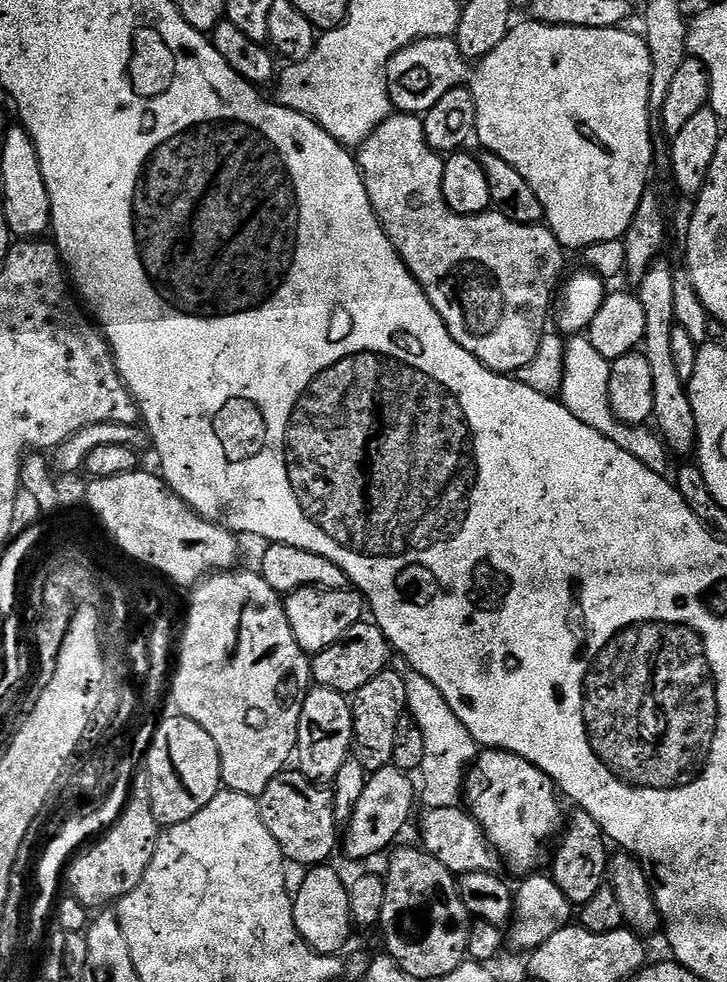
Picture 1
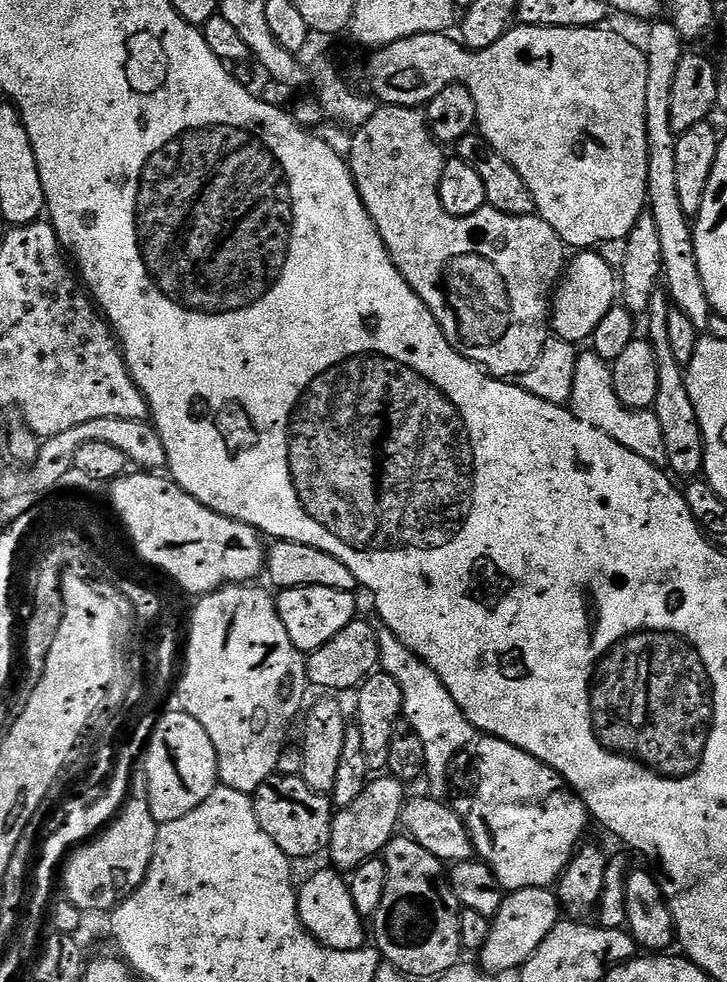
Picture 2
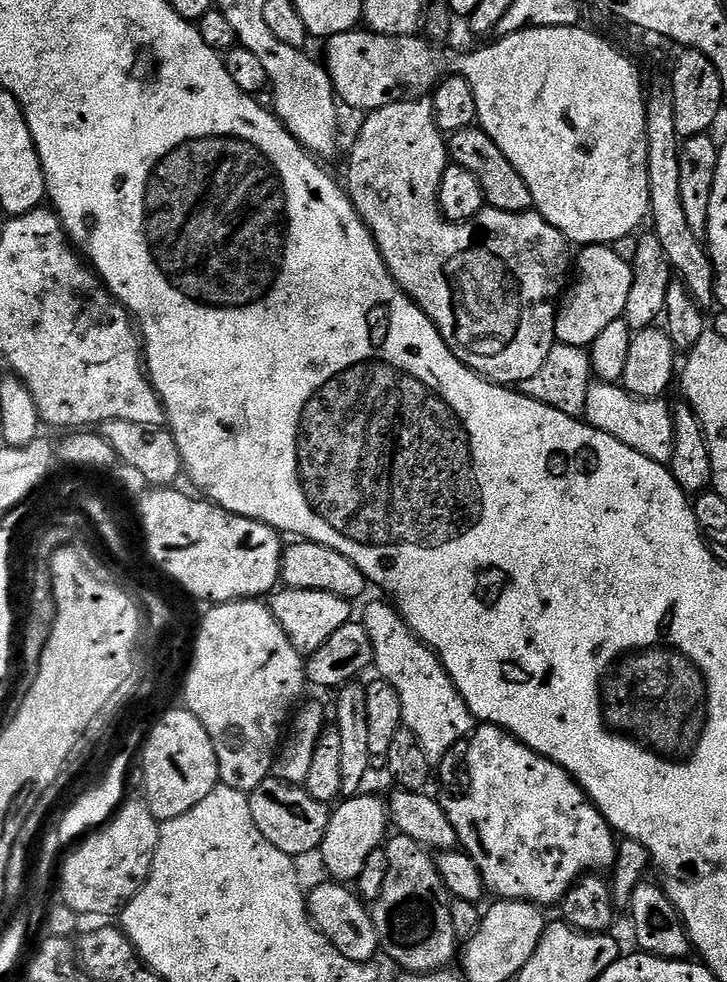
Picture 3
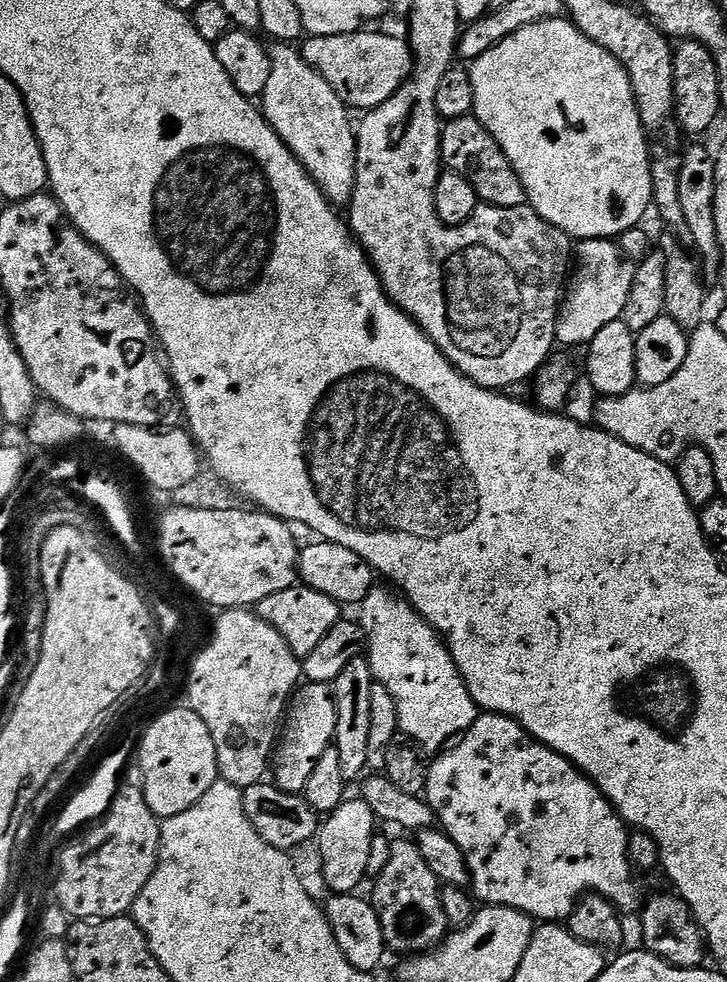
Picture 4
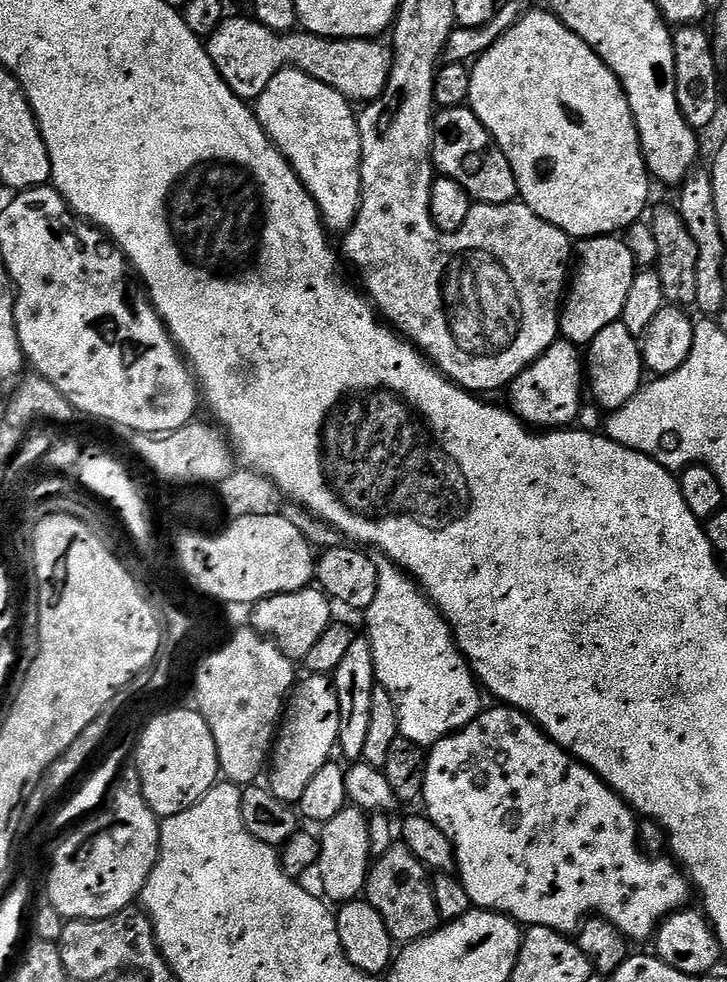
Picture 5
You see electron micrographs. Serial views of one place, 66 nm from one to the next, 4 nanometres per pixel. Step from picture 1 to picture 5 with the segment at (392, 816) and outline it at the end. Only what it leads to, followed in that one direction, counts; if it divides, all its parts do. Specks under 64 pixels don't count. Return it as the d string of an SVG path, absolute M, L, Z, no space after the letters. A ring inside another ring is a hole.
M345 806L338 814L334 814L334 818L330 818L330 822L322 825L318 839L320 841L318 873L320 872L320 884L324 887L323 895L336 906L357 899L365 891L370 865L374 860L370 850L368 816L355 806Z

